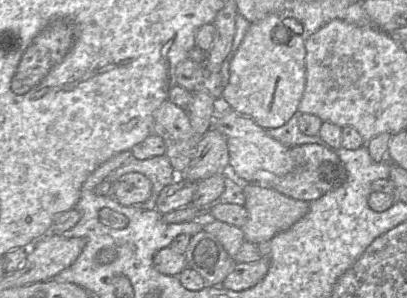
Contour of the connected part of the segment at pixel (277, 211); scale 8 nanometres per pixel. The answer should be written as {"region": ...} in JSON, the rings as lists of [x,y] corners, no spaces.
{"region":[[[254,183],[244,184],[243,191],[244,207],[247,210],[248,218],[241,229],[245,240],[256,245],[270,241],[276,234],[289,229],[309,211],[309,201],[296,200],[276,190],[263,188]]]}

